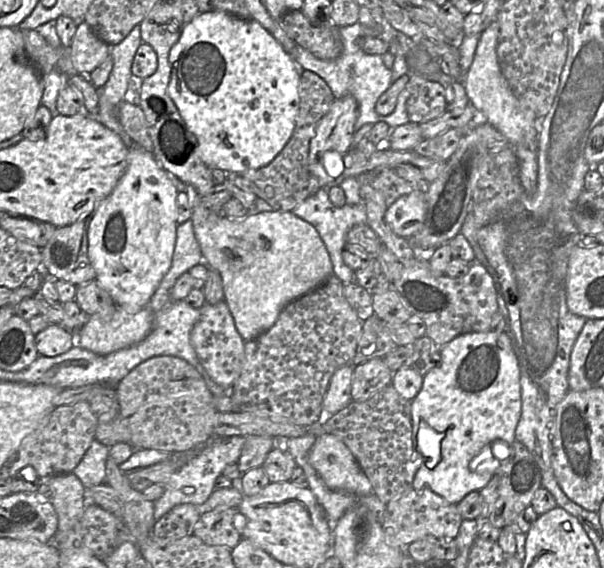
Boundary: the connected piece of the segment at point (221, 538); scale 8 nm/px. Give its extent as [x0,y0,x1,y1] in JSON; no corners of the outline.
[194,508,244,549]

